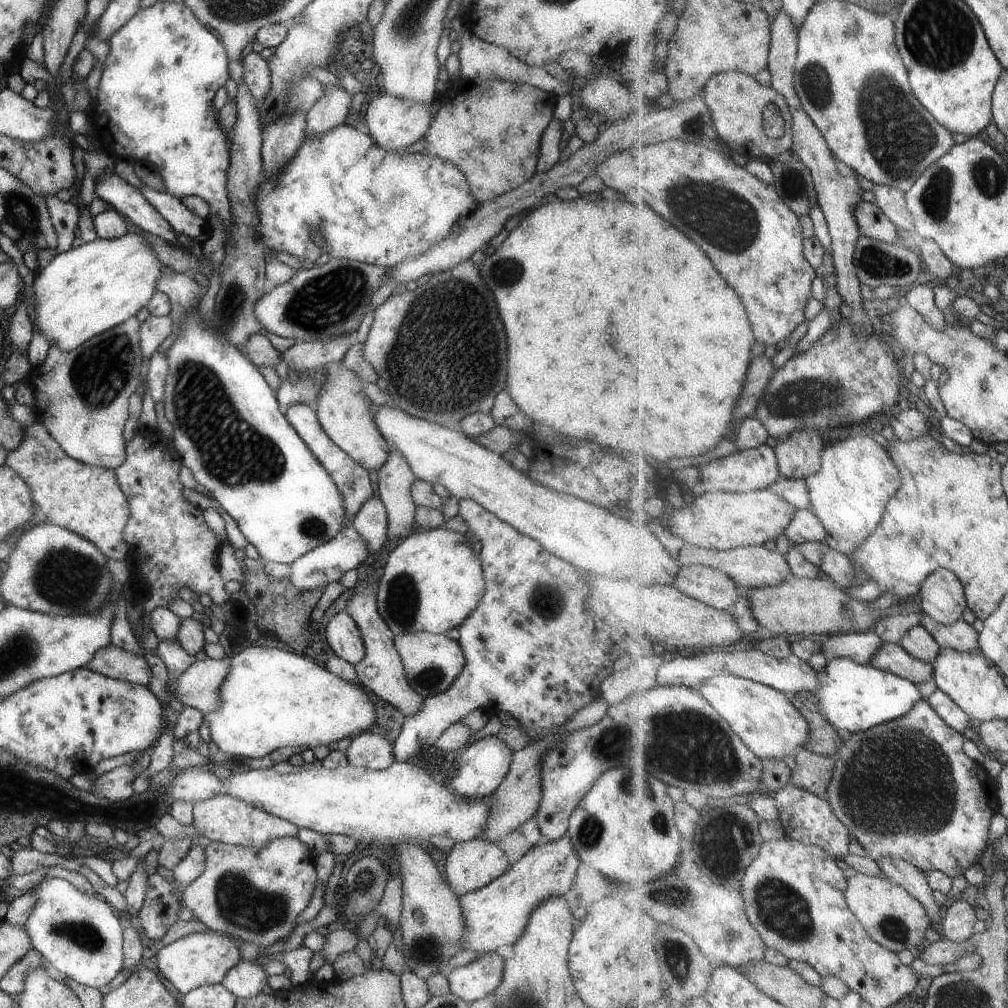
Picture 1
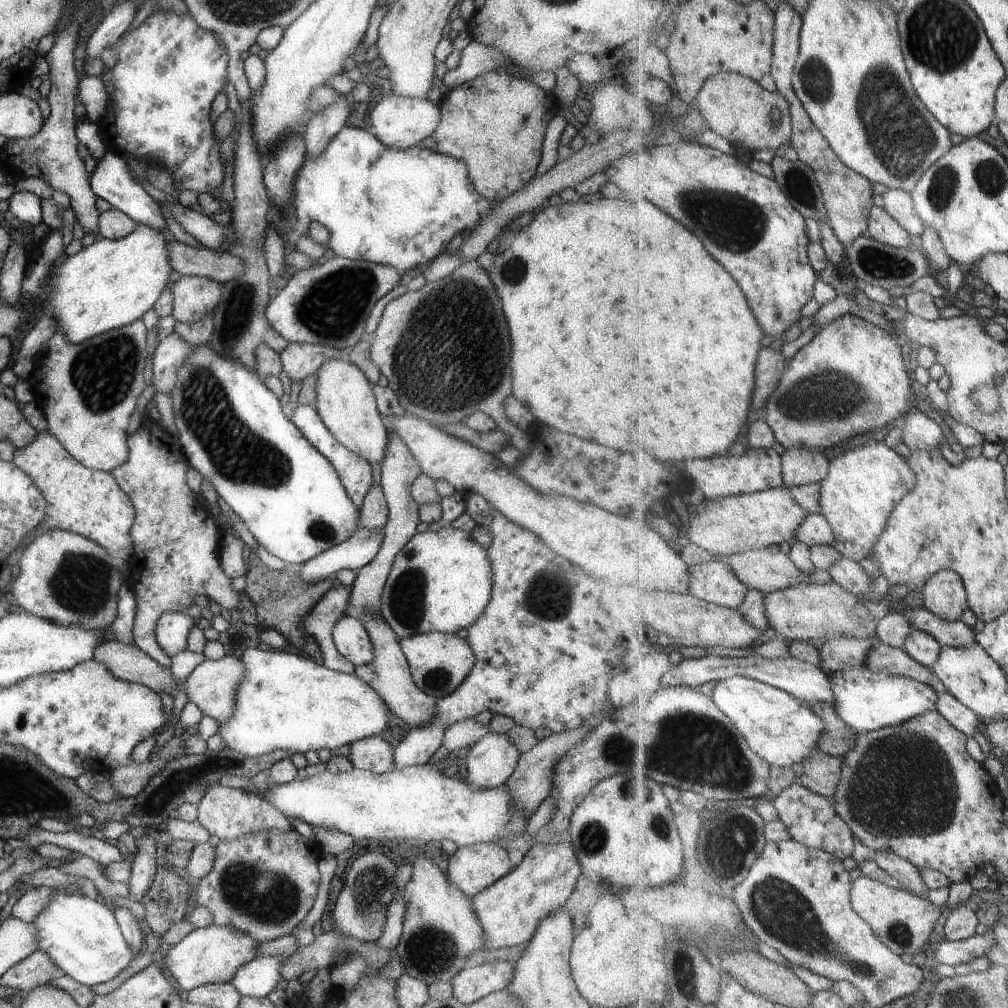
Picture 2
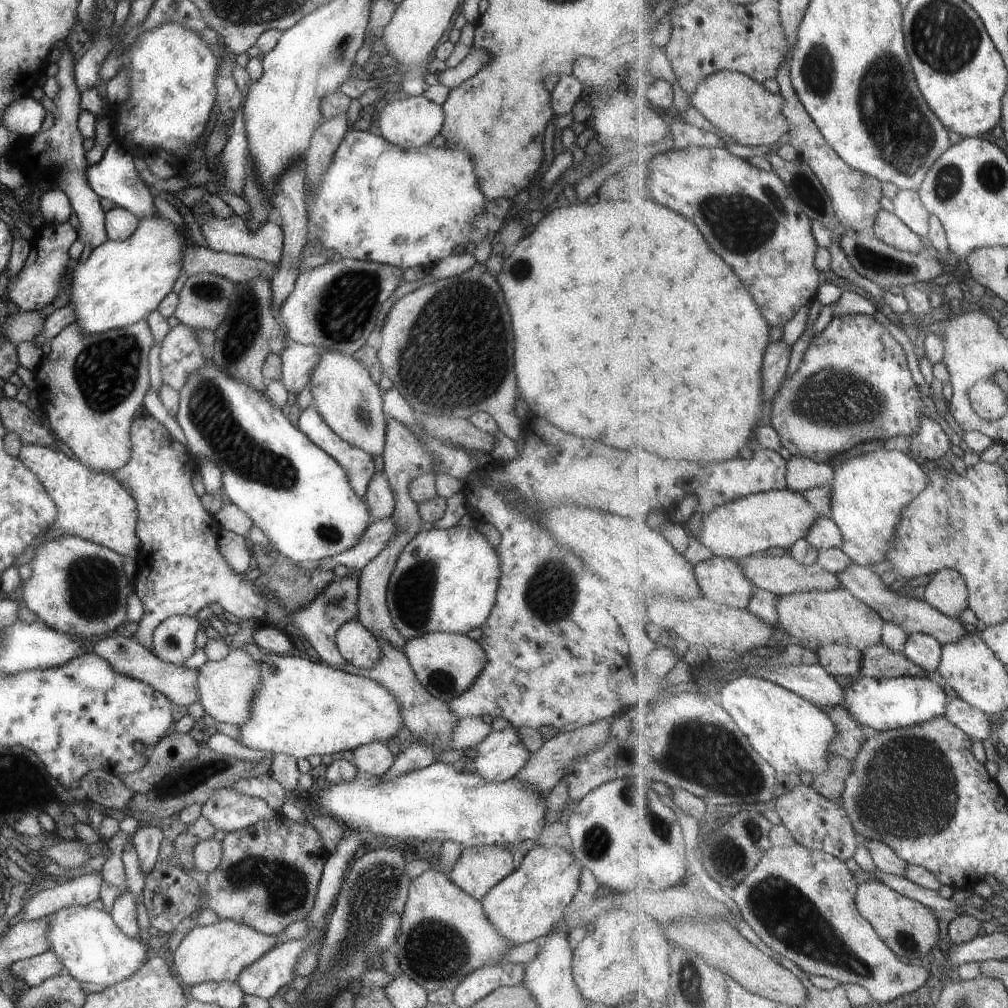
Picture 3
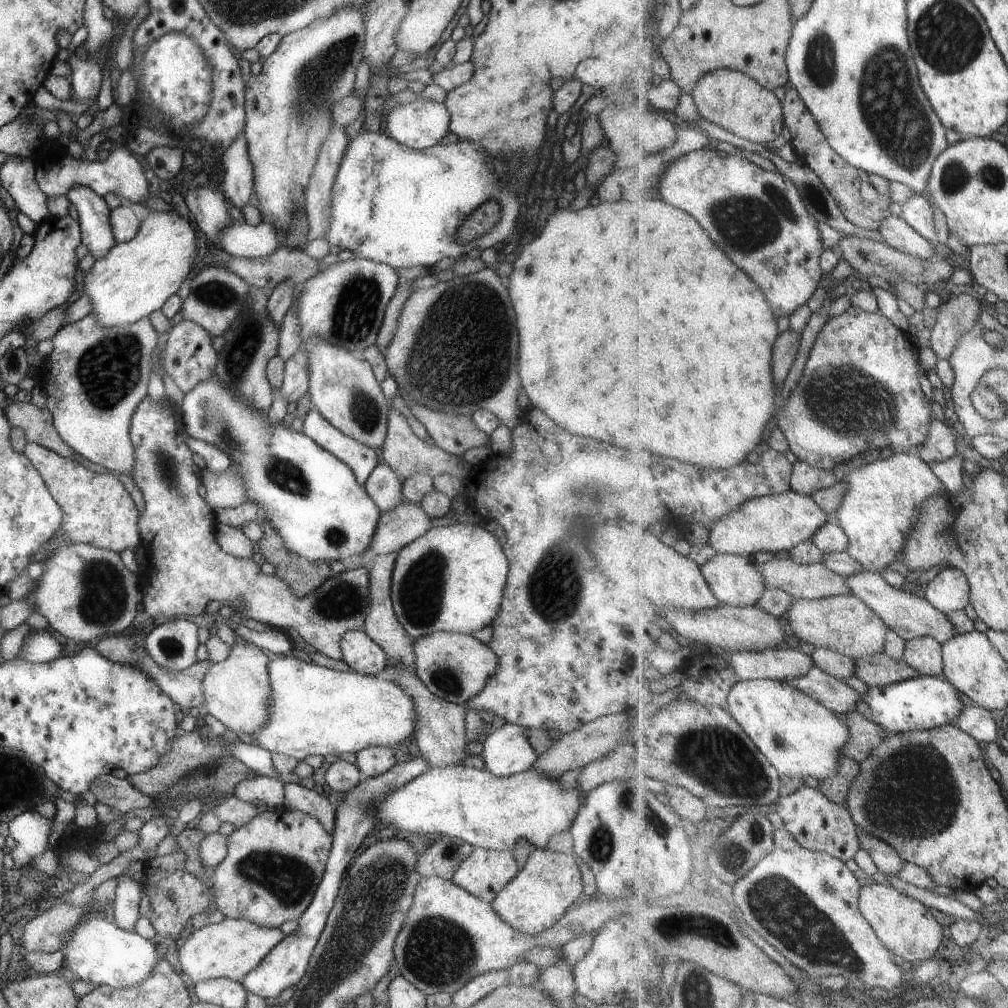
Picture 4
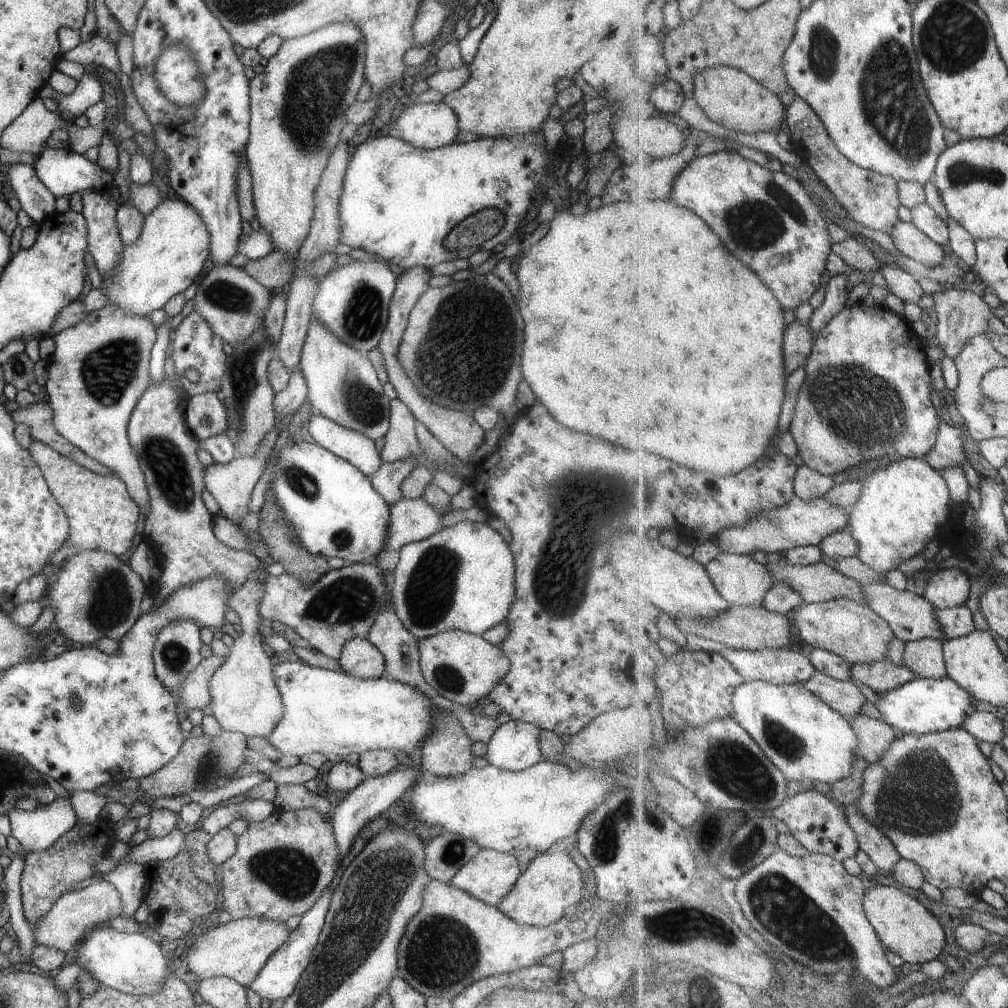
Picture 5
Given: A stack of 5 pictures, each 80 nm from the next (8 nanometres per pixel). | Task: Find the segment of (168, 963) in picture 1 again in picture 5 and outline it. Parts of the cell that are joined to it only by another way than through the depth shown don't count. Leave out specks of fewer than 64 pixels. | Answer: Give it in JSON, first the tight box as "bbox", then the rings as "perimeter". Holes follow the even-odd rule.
{"bbox":[183,917,289,987],"perimeter":[[[255,917],[231,919],[204,934],[197,935],[193,942],[189,942],[191,938],[187,939],[189,952],[183,967],[201,979],[224,976],[247,987],[268,961],[269,956],[287,940],[289,933],[285,922],[281,921],[261,920]]]}

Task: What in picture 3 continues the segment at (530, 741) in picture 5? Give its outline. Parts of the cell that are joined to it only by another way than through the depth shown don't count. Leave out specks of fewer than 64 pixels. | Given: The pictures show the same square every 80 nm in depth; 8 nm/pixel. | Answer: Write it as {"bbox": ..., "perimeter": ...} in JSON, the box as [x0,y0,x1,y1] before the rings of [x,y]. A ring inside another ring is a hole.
{"bbox":[468,725,530,782],"perimeter":[[[507,725],[499,731],[492,730],[479,744],[476,744],[477,756],[468,761],[468,768],[479,776],[493,782],[514,777],[516,772],[528,761],[530,752],[521,744],[517,729]]]}

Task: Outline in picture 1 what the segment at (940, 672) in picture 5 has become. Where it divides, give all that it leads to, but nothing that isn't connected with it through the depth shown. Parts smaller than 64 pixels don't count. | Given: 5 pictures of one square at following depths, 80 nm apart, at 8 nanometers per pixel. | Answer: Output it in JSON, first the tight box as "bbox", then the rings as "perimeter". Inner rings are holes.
{"bbox":[899,624,942,664],"perimeter":[[[921,624],[910,628],[899,644],[915,658],[933,664],[939,656],[942,646],[936,638]]]}

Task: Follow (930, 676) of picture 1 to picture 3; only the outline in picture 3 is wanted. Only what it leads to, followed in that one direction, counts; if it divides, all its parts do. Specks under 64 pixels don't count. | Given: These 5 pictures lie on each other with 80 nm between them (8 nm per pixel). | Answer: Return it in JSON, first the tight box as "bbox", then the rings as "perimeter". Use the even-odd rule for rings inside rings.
{"bbox":[862,644,929,677],"perimeter":[[[885,644],[870,646],[863,652],[862,672],[865,677],[929,677],[920,666],[904,653],[893,653]]]}

